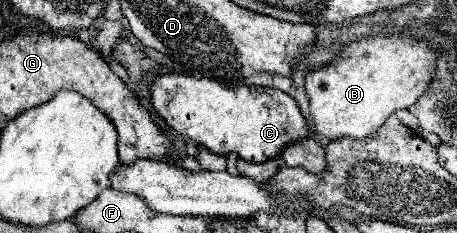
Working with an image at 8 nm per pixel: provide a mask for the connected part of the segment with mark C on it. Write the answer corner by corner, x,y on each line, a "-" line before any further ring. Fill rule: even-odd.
165,74
159,76
153,86
151,86
151,96
153,96
153,106
161,114
161,118
177,130
179,134
195,140
203,148
215,152
215,154
229,154
237,152
239,158
247,162
267,162
277,158
291,142
303,140
313,136
313,130
307,126
307,120
303,118
297,102
275,88
261,88
261,86
237,86
237,88
227,88
217,80
211,78
193,78
193,76
183,76
183,74

